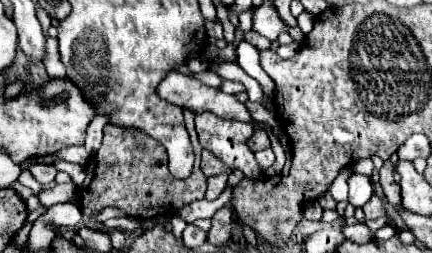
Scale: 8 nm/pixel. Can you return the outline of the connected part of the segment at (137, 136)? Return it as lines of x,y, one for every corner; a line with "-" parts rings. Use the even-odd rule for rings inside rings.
184,112
186,130
190,132
195,154
192,174
186,180
178,180
168,172
168,154
154,138
134,128
118,128
112,124
104,126
104,142
86,164
86,180
80,186
82,194
78,194
78,200
84,206
84,222
90,222
92,216
106,206
116,206
132,218
148,220
176,214
186,204
202,200
206,192
206,176
200,170
202,146
196,138
195,116
192,112

